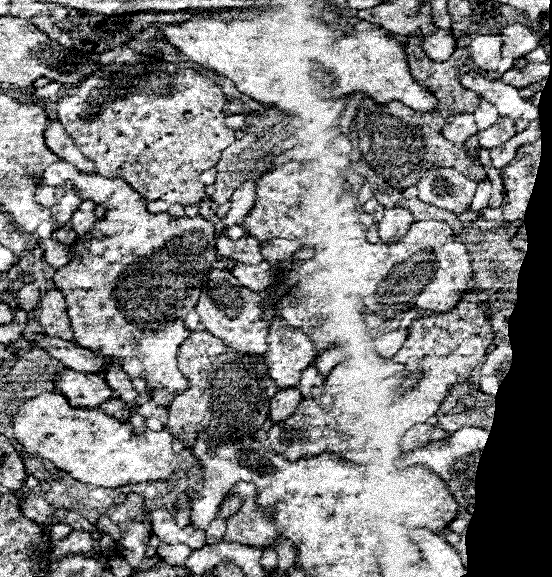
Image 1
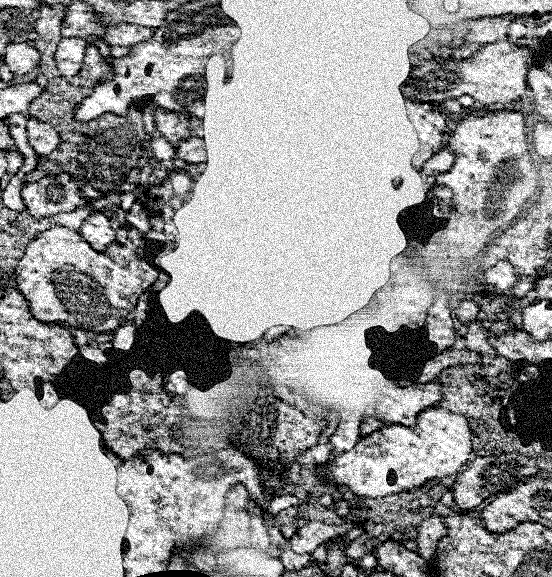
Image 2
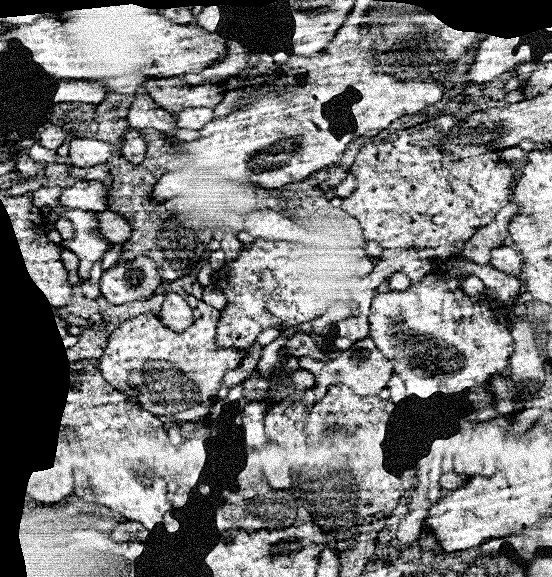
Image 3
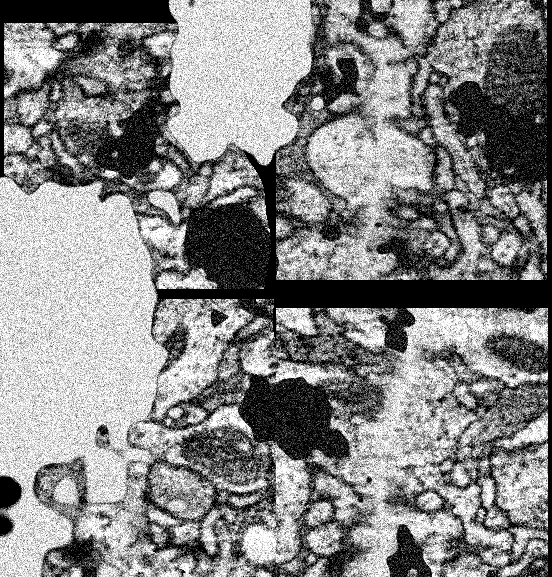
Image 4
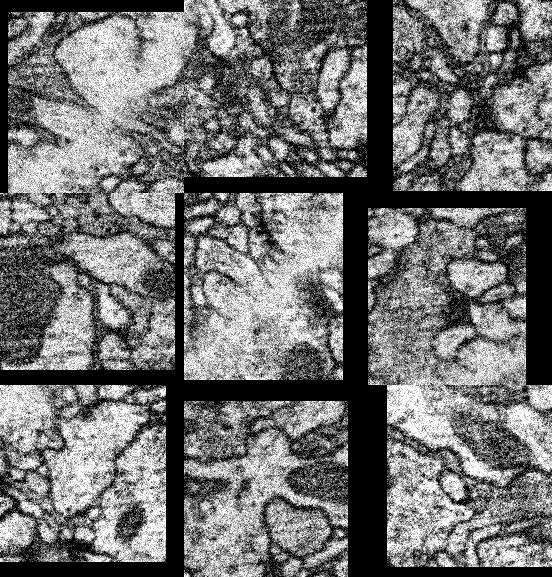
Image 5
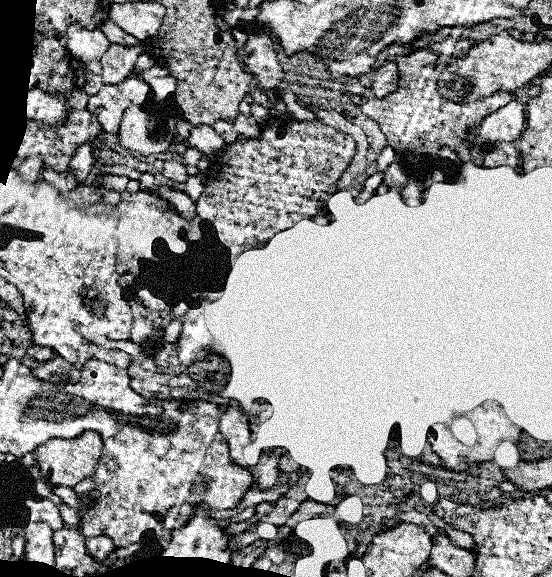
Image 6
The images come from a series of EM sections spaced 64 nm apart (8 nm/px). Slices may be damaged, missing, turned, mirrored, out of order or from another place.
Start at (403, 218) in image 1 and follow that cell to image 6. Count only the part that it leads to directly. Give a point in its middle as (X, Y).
(173, 170)

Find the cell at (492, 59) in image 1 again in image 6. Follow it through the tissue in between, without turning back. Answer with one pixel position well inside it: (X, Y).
(141, 20)

